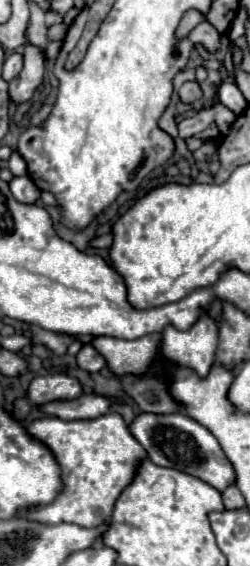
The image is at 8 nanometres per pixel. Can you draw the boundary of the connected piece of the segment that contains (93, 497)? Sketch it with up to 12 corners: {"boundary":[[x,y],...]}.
{"boundary":[[117,412],[33,420],[65,490],[27,512],[43,524],[107,522],[145,448]]}

